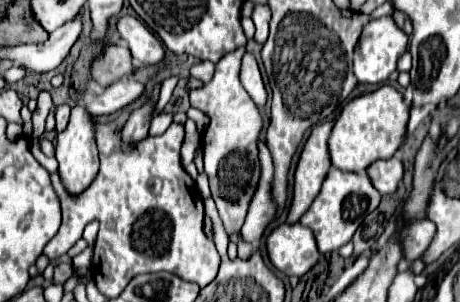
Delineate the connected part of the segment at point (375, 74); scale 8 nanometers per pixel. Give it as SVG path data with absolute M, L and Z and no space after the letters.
M392 16L372 20L354 52L354 74L358 82L384 82L408 48L408 34L398 28Z

